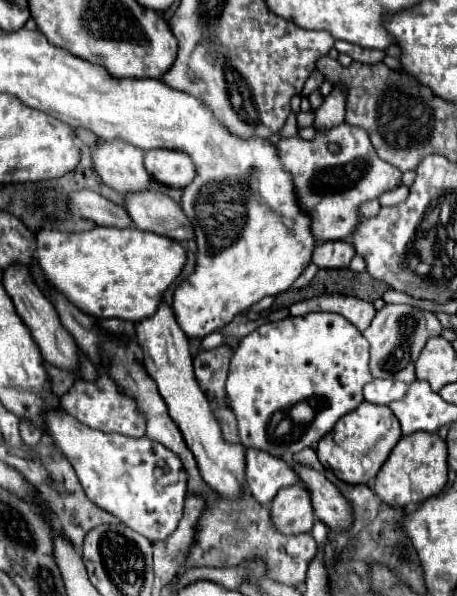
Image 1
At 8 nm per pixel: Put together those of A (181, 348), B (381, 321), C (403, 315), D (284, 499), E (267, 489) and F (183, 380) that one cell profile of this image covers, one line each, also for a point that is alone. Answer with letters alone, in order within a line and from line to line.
A F
B C
D
E

